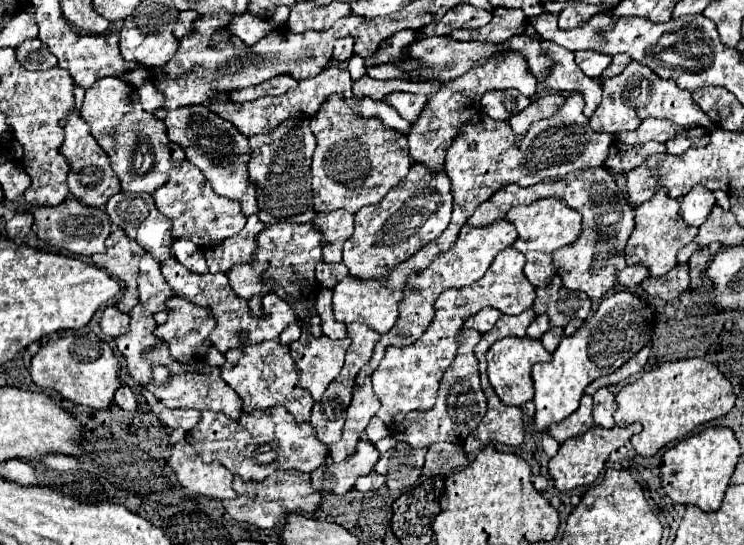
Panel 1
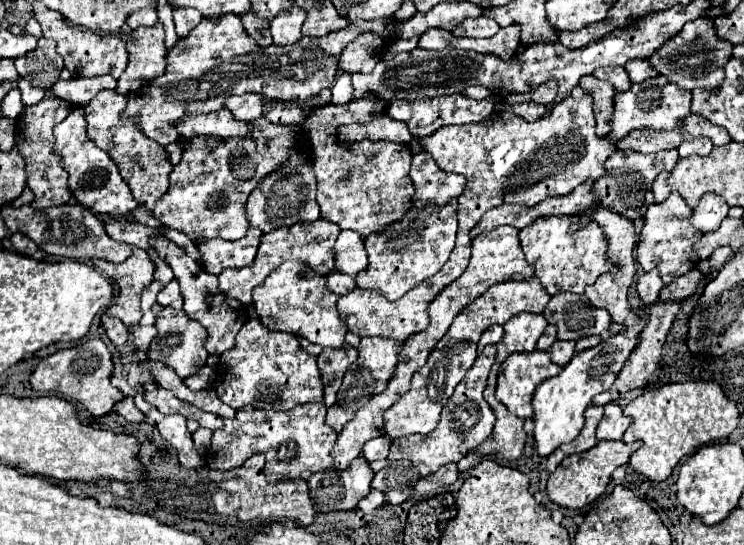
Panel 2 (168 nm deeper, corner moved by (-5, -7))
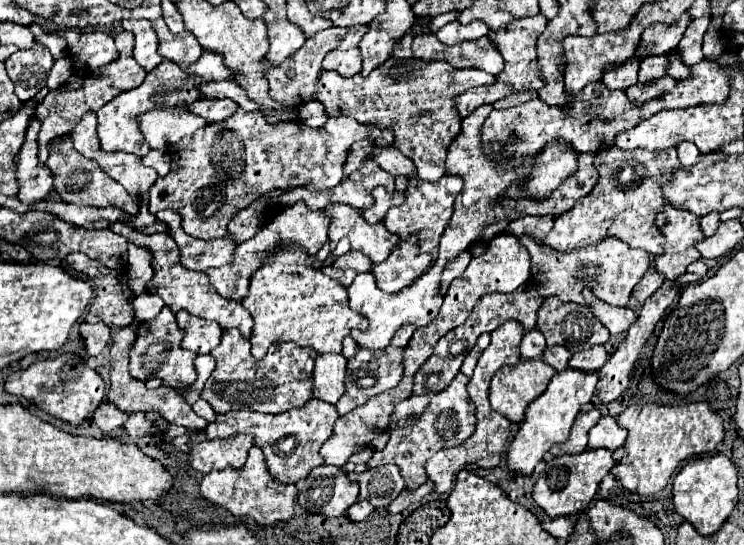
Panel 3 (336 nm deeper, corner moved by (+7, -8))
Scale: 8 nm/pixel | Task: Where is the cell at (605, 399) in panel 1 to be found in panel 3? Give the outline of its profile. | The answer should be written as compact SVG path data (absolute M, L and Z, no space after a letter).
M604 416L596 424L596 428L592 428L588 438L590 438L588 448L592 448L592 450L596 450L596 448L616 450L626 442L626 432L616 424L616 420L612 416Z

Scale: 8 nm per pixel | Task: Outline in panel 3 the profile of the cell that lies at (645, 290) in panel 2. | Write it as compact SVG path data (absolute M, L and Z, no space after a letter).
M648 270L648 274L644 274L644 278L640 280L640 284L636 286L634 296L636 296L640 302L644 302L648 296L652 296L652 294L662 286L662 282L664 282L664 276L662 276L660 272Z

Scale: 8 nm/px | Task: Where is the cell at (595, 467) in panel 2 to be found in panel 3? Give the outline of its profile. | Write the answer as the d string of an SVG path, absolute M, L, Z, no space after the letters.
M604 448L584 450L582 454L574 454L574 456L558 456L546 464L546 470L534 484L532 498L550 518L580 514L590 506L600 480L612 470L612 466L614 466L612 452Z

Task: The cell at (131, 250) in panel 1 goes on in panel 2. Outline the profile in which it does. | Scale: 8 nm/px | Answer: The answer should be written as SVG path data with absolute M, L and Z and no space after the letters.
M134 247L134 253L122 263L108 263L96 259L94 265L118 287L114 305L108 309L110 317L120 319L124 325L132 327L140 321L140 295L154 279L154 265L150 255Z

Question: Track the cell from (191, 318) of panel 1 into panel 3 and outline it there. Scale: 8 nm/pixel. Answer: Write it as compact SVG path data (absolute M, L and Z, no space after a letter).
M164 306L162 312L154 320L142 322L138 326L138 340L136 340L136 344L130 352L128 372L132 374L132 378L136 378L140 382L146 382L152 376L154 378L158 376L162 380L162 386L168 386L168 388L174 388L174 390L180 390L180 388L186 388L186 386L194 384L194 380L198 376L196 368L194 368L196 352L180 348L182 338L184 338L184 332L180 332L180 328L176 324L176 318L174 318L174 312L168 306Z

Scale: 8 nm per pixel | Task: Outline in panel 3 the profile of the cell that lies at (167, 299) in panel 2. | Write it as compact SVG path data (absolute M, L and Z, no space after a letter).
M114 222L110 224L110 230L116 232L116 234L122 234L128 238L128 242L136 244L136 246L142 246L146 250L150 250L152 254L152 270L154 270L154 276L148 284L148 292L152 294L158 294L164 304L176 314L180 310L186 310L190 312L192 316L198 316L198 318L204 318L204 320L214 320L222 326L222 330L230 330L230 328L238 328L240 334L250 340L252 338L252 316L250 312L240 304L240 302L232 302L232 300L224 300L214 288L212 284L208 282L208 276L206 274L200 274L200 272L194 272L194 270L186 270L182 264L180 264L180 250L176 248L176 242L172 240L170 234L152 234L152 236L144 236L142 232L138 230L132 230L130 226L126 226L124 222Z

